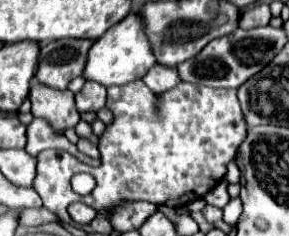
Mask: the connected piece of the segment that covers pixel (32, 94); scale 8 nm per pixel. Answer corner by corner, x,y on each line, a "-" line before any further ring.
33,83
29,91
29,101
31,113
35,117
43,117
59,135
63,135
67,129
73,129
81,119
75,109
75,99
71,91
57,91

